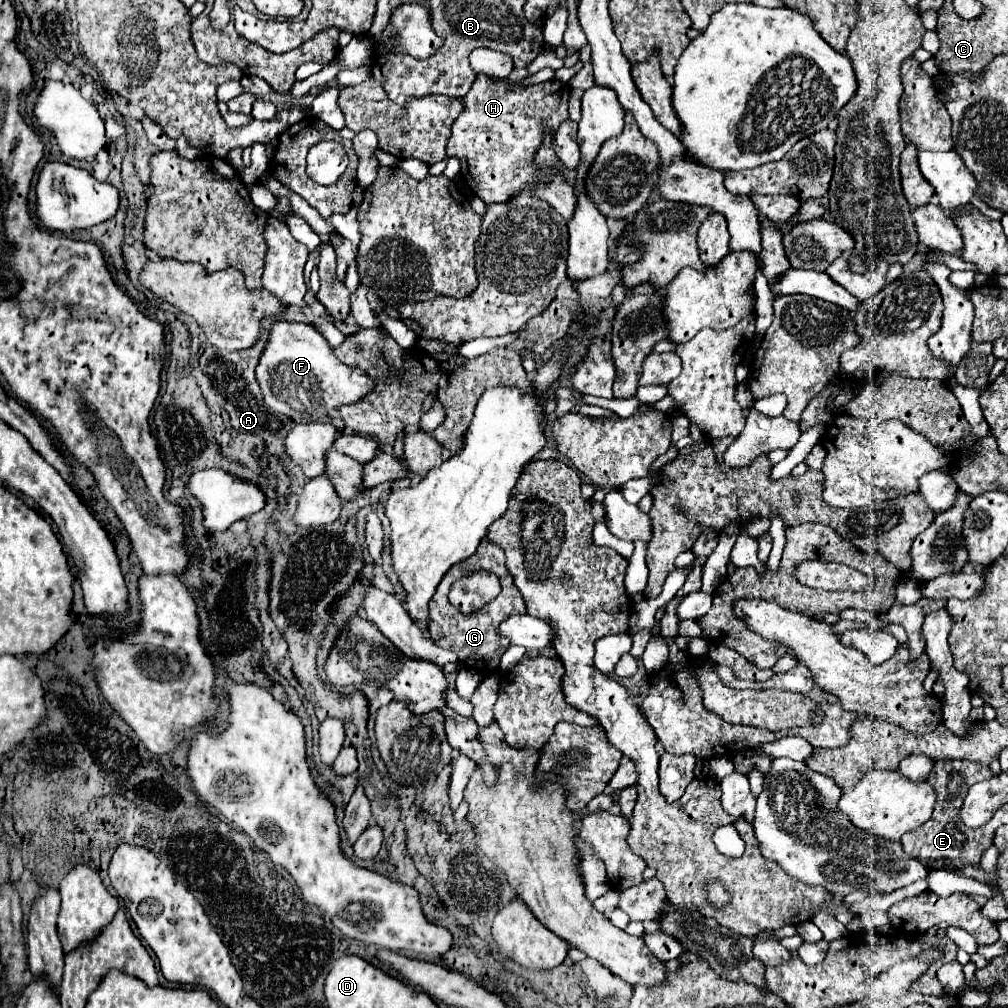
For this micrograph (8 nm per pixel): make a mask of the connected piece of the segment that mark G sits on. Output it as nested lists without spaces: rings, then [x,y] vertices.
[[[487,541],[487,543],[481,543],[481,547],[477,549],[475,555],[477,555],[477,559],[473,559],[473,557],[469,559],[469,573],[477,573],[481,569],[489,569],[491,573],[497,573],[497,577],[501,577],[501,593],[497,595],[497,599],[493,599],[489,605],[485,605],[485,609],[477,609],[477,613],[473,613],[473,615],[457,613],[457,609],[453,609],[453,605],[449,605],[447,595],[449,595],[453,581],[465,577],[463,575],[465,571],[449,571],[445,575],[445,579],[441,581],[441,585],[437,587],[433,601],[429,603],[429,633],[431,633],[431,639],[433,639],[435,645],[439,645],[443,649],[451,649],[453,653],[457,653],[459,661],[465,667],[471,667],[481,675],[493,675],[499,669],[501,655],[507,651],[507,649],[501,649],[501,647],[509,645],[507,639],[497,635],[497,625],[499,625],[501,619],[505,619],[509,615],[525,613],[525,605],[523,605],[523,599],[521,599],[521,593],[513,585],[513,577],[509,575],[507,567],[505,567],[503,551],[497,545],[493,545],[491,541]]]

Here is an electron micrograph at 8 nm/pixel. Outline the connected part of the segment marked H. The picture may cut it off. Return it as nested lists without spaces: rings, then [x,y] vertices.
[[[477,75],[471,91],[463,97],[465,109],[457,117],[457,121],[451,127],[451,137],[447,143],[447,157],[459,157],[461,159],[461,177],[467,181],[471,191],[479,195],[485,203],[495,201],[509,201],[517,193],[523,191],[523,187],[533,179],[535,165],[533,155],[539,149],[543,141],[543,127],[551,127],[553,131],[569,117],[567,115],[567,99],[569,99],[569,85],[561,83],[557,79],[531,85],[525,89],[513,89],[509,91],[509,81],[495,81],[491,83],[489,75]]]

